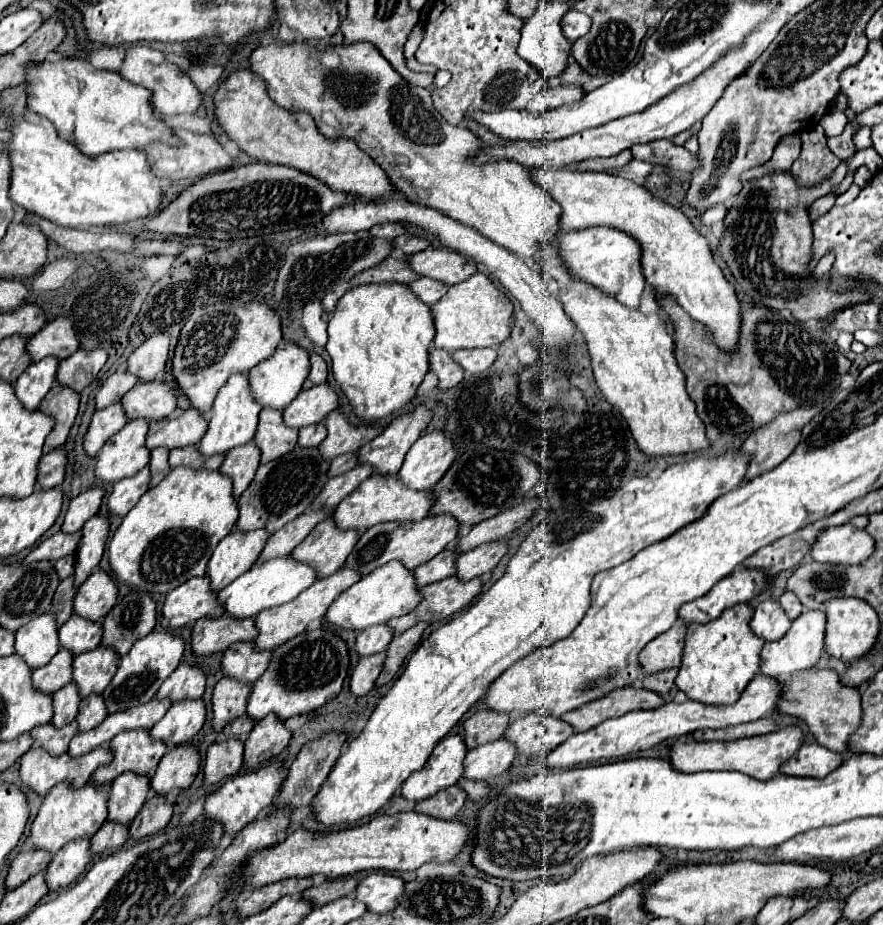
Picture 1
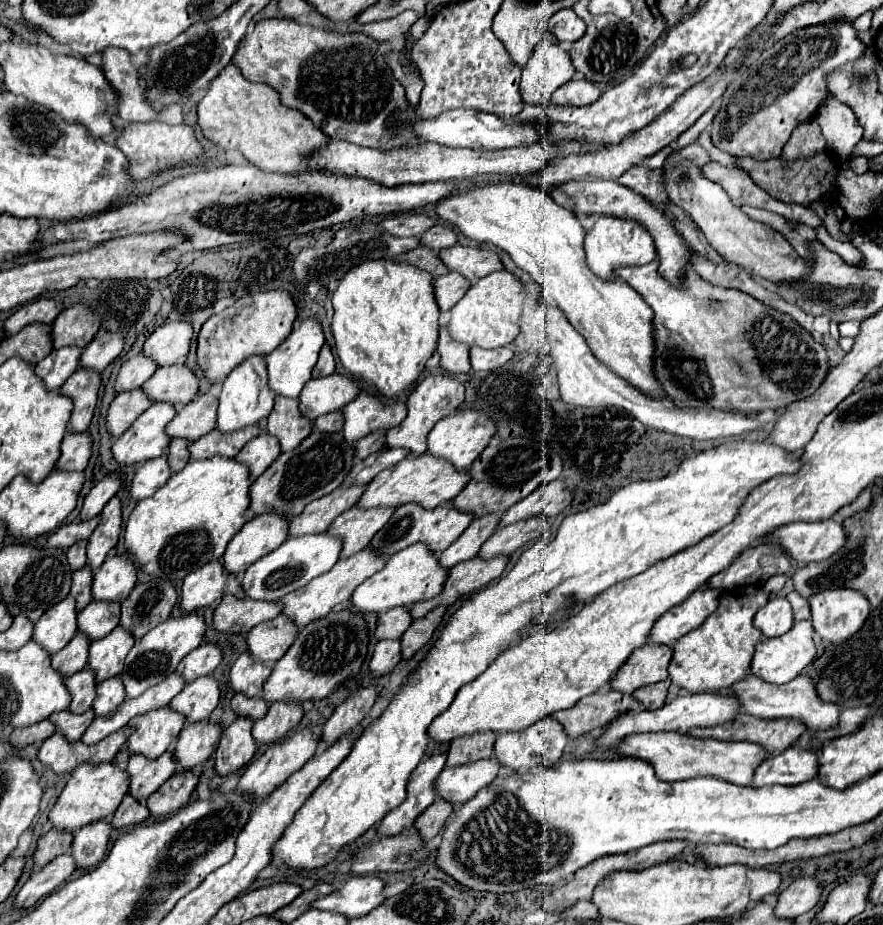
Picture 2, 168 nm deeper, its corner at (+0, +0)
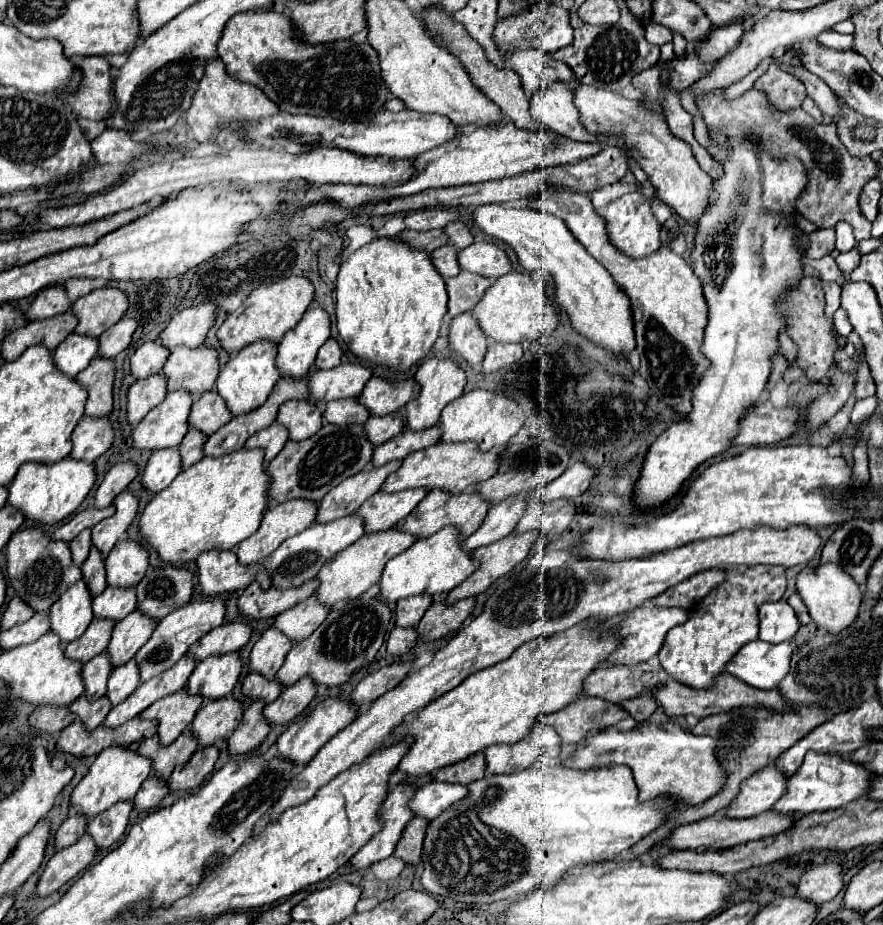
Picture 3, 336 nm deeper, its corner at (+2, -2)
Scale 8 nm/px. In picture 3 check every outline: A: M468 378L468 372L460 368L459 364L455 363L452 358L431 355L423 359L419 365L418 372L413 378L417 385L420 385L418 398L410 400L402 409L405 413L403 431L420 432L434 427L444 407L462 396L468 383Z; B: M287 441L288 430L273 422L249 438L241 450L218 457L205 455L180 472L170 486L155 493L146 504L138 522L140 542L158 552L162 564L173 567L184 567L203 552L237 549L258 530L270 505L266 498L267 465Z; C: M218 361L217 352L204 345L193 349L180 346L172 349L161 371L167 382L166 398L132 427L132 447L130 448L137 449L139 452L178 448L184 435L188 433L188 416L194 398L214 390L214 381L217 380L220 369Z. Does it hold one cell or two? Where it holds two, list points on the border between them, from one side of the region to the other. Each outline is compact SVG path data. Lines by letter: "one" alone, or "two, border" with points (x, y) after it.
A: one
B: two, border (243, 448), (252, 449), (259, 447), (263, 451), (263, 462), (266, 465)
C: two, border (167, 393), (175, 389), (182, 389), (193, 398)

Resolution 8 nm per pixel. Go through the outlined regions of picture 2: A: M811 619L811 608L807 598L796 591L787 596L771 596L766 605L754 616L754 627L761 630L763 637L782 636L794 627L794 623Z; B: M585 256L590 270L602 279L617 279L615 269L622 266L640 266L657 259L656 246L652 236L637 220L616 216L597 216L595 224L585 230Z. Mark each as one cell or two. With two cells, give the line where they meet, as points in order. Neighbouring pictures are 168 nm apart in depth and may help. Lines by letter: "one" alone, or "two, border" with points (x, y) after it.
A: two, border (784, 597), (790, 604), (795, 622)
B: one

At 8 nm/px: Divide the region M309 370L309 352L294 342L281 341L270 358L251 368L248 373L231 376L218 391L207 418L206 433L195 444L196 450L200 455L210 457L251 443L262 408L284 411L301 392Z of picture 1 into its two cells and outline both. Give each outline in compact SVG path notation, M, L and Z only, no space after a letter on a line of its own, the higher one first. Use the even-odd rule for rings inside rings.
M281 341L270 358L260 362L247 373L252 399L261 408L272 407L273 410L284 411L301 392L309 370L309 352L294 342Z
M247 373L234 374L221 386L207 418L207 430L198 444L199 454L205 457L222 455L232 448L251 443L262 408L254 402L249 391Z

